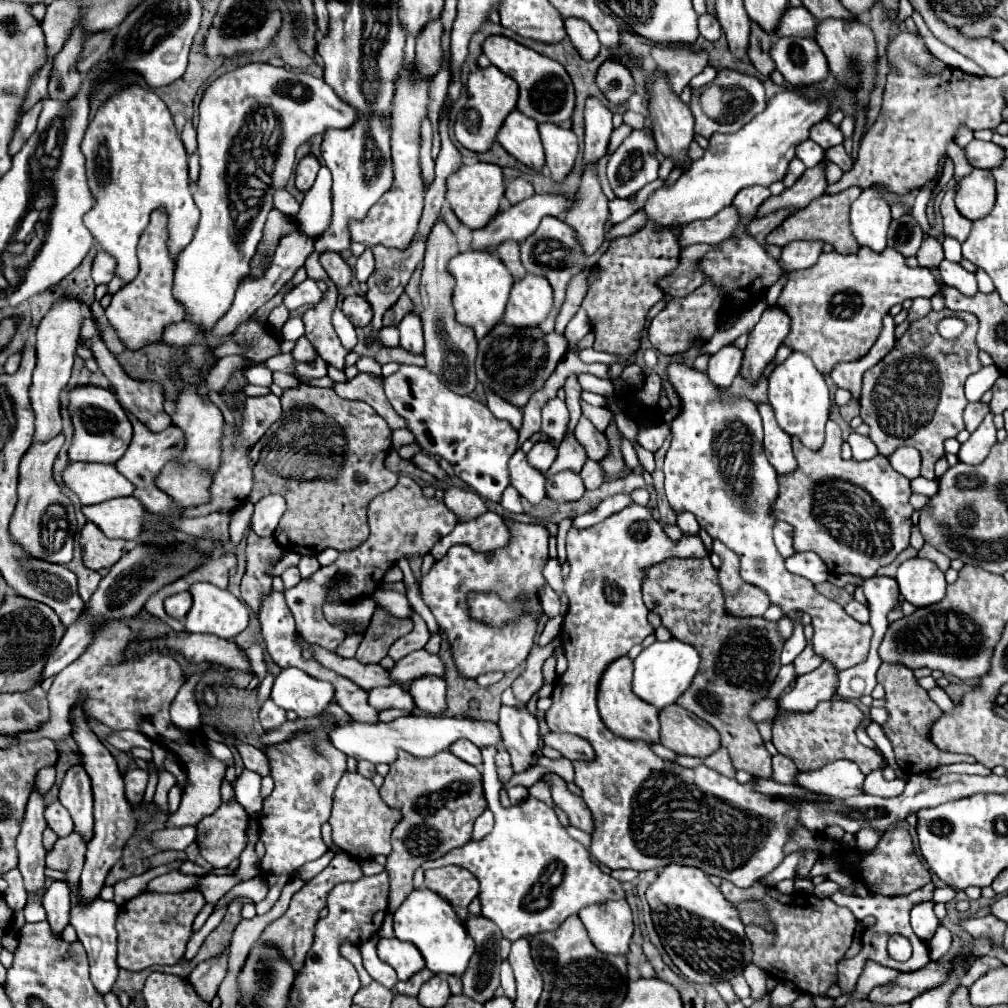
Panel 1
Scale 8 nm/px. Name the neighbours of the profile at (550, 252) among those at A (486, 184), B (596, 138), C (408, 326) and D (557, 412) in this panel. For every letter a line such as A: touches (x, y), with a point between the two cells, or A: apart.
A: apart
B: apart
C: apart
D: apart

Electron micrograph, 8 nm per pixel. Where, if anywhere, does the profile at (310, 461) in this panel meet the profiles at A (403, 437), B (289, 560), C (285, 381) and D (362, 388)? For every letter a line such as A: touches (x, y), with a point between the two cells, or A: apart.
A: touches (391, 438)
B: touches (295, 552)
C: touches (293, 387)
D: touches (366, 403)

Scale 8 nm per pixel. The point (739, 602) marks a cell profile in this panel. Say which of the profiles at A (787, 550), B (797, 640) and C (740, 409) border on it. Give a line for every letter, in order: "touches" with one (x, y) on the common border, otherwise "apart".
A: apart
B: apart
C: touches (739, 568)

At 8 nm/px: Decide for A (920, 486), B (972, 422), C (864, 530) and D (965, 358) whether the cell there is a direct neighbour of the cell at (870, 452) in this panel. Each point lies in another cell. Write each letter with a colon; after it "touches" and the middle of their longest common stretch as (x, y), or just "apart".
A: apart
B: apart
C: touches (864, 460)
D: touches (874, 444)

